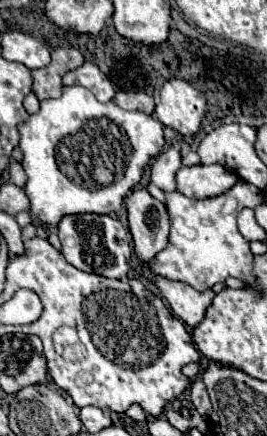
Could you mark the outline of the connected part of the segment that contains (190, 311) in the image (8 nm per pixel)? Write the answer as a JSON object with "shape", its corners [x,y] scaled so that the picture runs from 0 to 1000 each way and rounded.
{"shape":[[[539,610],[539,628],[562,633],[584,647],[607,679],[629,688],[644,716],[667,729],[682,729],[704,748],[734,748],[734,743],[757,739],[772,706],[794,697],[794,688],[809,679],[794,665],[742,670],[689,647],[644,647],[629,638],[599,638],[599,633],[569,628],[547,610]]]}

